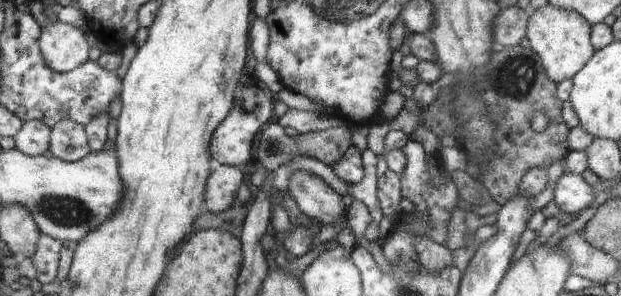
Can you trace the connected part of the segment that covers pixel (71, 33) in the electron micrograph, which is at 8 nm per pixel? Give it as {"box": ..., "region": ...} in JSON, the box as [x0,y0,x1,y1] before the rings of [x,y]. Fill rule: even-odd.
{"box":[41,19,94,73],"region":[[[56,19],[43,29],[41,51],[46,62],[60,73],[73,72],[90,63],[89,50],[94,45],[92,36],[73,24]]]}

